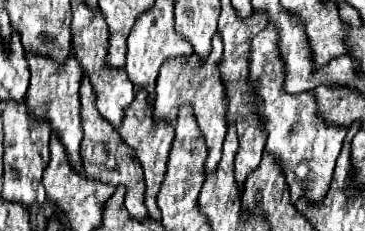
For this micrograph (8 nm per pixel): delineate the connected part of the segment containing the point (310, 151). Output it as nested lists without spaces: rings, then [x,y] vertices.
[[[271,24],[251,40],[249,84],[253,86],[255,118],[261,120],[263,130],[267,132],[265,152],[277,160],[285,174],[287,186],[291,190],[291,204],[297,204],[301,198],[307,198],[309,204],[323,202],[329,192],[335,160],[341,152],[347,130],[321,124],[315,118],[317,106],[311,92],[291,96],[283,90],[283,62],[277,54],[277,30],[271,28]]]

